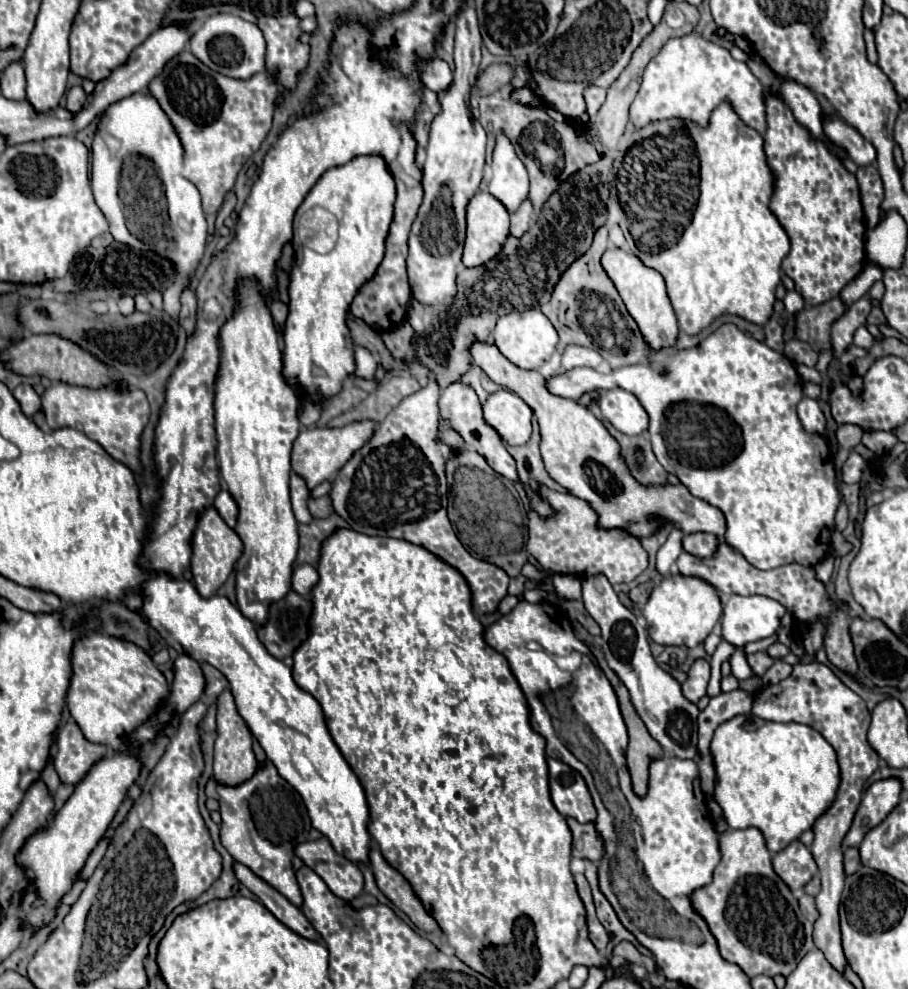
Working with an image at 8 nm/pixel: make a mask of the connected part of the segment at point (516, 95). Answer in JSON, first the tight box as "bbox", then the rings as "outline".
{"bbox":[511,88,539,106],"outline":[[[517,88],[511,96],[513,100],[521,102],[521,104],[531,104],[531,106],[539,106],[539,96],[535,92],[531,92],[529,88]]]}

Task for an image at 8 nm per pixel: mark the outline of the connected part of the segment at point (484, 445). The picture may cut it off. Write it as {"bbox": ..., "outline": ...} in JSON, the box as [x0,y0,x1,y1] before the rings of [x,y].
{"bbox":[439,382,517,480],"outline":[[[453,382],[453,384],[445,386],[441,390],[441,396],[439,396],[439,414],[441,414],[443,426],[455,430],[465,440],[467,448],[469,450],[475,450],[477,454],[481,454],[495,472],[507,476],[509,480],[515,480],[517,478],[515,460],[507,452],[507,448],[505,448],[501,436],[497,434],[497,430],[485,422],[481,402],[479,402],[479,398],[477,398],[477,394],[475,394],[475,390],[471,386],[467,386],[465,382]]]}

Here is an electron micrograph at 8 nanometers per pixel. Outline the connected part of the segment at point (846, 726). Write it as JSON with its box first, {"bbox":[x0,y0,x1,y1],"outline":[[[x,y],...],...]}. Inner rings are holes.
{"bbox":[753,662,879,972],"outline":[[[809,662],[809,664],[795,664],[793,672],[781,680],[779,684],[771,686],[771,692],[757,692],[753,698],[753,714],[761,716],[763,720],[775,720],[775,722],[803,722],[811,728],[815,728],[837,752],[837,762],[841,770],[841,782],[837,788],[837,796],[833,804],[815,820],[813,832],[815,840],[811,844],[811,852],[817,860],[819,874],[823,888],[819,896],[815,898],[819,908],[819,918],[813,928],[815,946],[823,950],[825,958],[835,966],[835,970],[843,972],[845,968],[845,956],[841,948],[841,930],[839,930],[839,904],[841,904],[841,892],[843,892],[843,848],[841,842],[845,834],[849,832],[849,826],[853,822],[853,816],[857,812],[857,806],[861,802],[861,792],[867,782],[867,778],[875,772],[879,764],[877,752],[867,742],[867,728],[871,722],[871,714],[859,694],[849,690],[839,676],[821,662]]]}

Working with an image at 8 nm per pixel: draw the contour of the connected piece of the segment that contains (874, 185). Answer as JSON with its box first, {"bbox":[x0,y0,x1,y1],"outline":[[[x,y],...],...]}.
{"bbox":[857,170,883,226],"outline":[[[859,170],[857,172],[857,182],[861,188],[861,202],[865,210],[865,220],[867,226],[877,226],[879,222],[879,212],[881,212],[881,202],[883,202],[883,184],[881,176],[877,170]]]}

